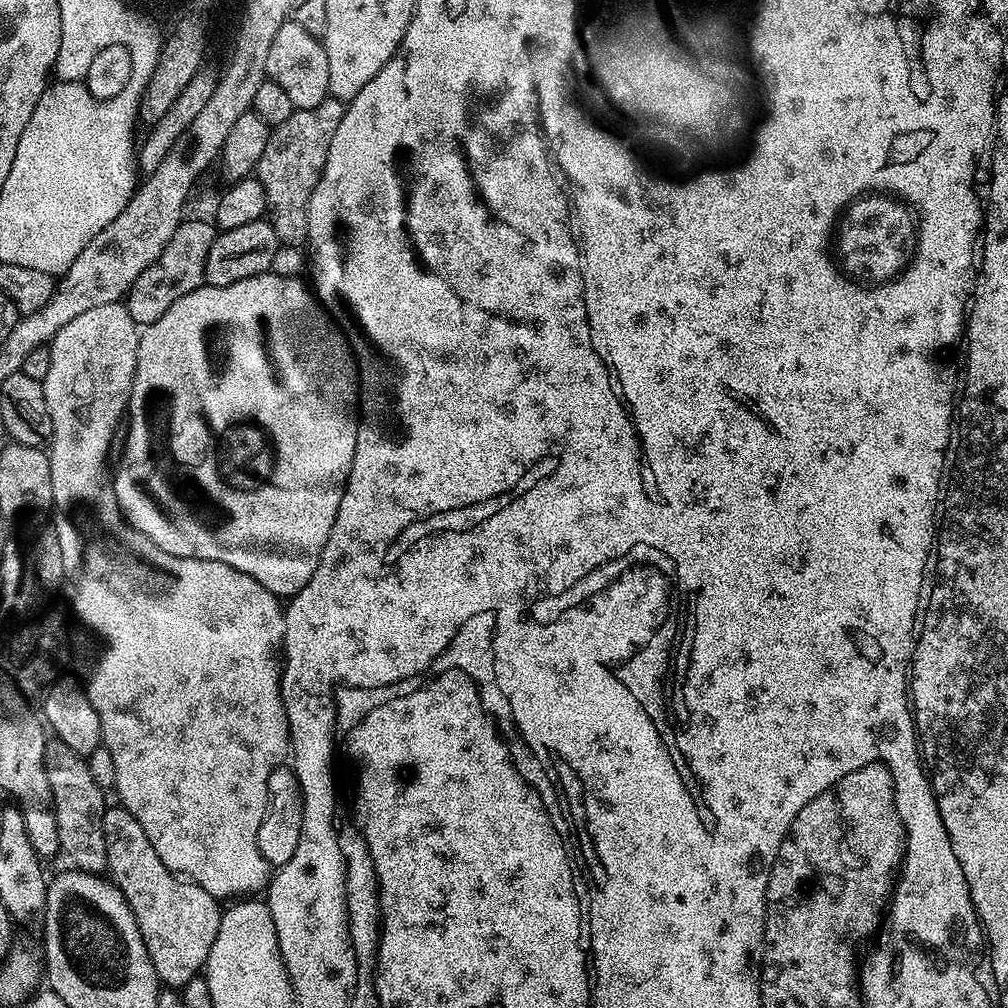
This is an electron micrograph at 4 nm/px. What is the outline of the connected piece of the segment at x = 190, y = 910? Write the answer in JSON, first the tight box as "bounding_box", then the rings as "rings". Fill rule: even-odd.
{"bounding_box":[102,806,221,990],"rings":[[[123,806],[115,807],[105,811],[102,822],[108,843],[107,875],[126,898],[138,922],[138,930],[161,985],[172,990],[183,989],[195,976],[201,975],[210,946],[214,946],[214,938],[218,938],[221,905],[215,896],[206,894],[202,886],[162,866],[162,858],[158,858],[154,846],[150,846],[146,830],[138,826],[138,818]]]}

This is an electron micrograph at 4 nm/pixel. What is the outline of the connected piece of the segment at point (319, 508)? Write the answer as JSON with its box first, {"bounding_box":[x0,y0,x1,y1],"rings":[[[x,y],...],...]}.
{"bounding_box":[112,271,360,598],"rings":[[[271,271],[258,274],[254,278],[242,278],[242,282],[233,282],[230,286],[205,284],[198,290],[190,290],[190,294],[184,295],[183,298],[178,298],[178,302],[174,302],[174,306],[170,306],[170,310],[166,310],[166,314],[162,314],[162,318],[158,318],[158,322],[147,325],[141,331],[132,392],[128,395],[126,415],[129,420],[129,434],[126,435],[124,450],[118,457],[120,469],[115,469],[112,481],[118,498],[118,506],[120,511],[123,512],[125,520],[131,524],[134,530],[146,534],[146,538],[150,538],[150,542],[154,542],[154,546],[162,546],[162,550],[166,550],[166,554],[178,554],[178,558],[202,558],[210,562],[226,562],[226,566],[234,566],[234,570],[242,570],[242,574],[250,574],[250,578],[262,582],[262,586],[266,586],[266,590],[270,590],[281,598],[295,596],[297,592],[302,590],[302,586],[306,586],[306,582],[310,582],[310,578],[314,578],[314,570],[318,570],[320,555],[330,538],[330,530],[334,530],[334,518],[338,518],[338,506],[342,506],[342,494],[348,485],[348,475],[350,474],[350,466],[354,462],[354,450],[356,449],[358,426],[360,425],[358,415],[360,402],[358,364],[354,359],[353,349],[350,344],[344,341],[344,336],[336,329],[335,322],[328,317],[331,315],[326,311],[324,305],[317,300],[315,291],[305,281],[304,285],[302,281],[303,279],[300,276],[282,277]]]}

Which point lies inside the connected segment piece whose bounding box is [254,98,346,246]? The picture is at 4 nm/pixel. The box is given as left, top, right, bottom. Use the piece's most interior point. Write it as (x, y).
(295, 155)

